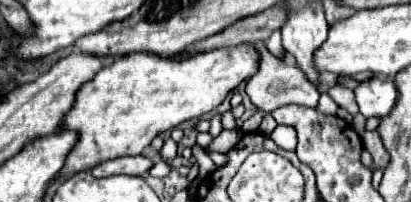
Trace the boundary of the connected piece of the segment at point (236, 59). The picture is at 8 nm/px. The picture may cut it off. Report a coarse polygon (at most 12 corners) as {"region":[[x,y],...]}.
{"region":[[251,44],[115,58],[77,90],[65,176],[141,154],[257,74]]}

